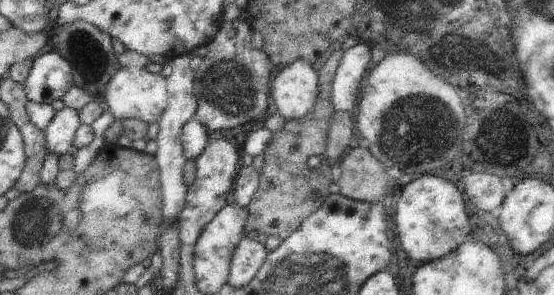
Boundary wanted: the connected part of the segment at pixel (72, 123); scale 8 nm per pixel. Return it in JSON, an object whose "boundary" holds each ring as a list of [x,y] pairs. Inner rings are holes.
{"boundary":[[[64,107],[58,111],[44,130],[47,150],[58,156],[66,154],[68,148],[73,145],[76,131],[80,125],[79,111],[70,107]]]}

